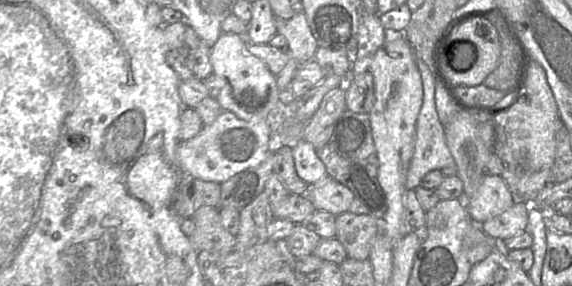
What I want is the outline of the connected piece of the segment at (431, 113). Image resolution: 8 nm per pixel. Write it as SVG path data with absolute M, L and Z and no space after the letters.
M417 59L417 65L422 78L423 101L418 120L416 122L416 142L414 153L407 173L406 188L408 191L420 187L422 179L429 172L433 170L442 170L444 167L447 167L447 165L456 163L451 150L447 145L445 128L439 119L436 110L436 80L434 79L432 70L424 64L421 59Z

